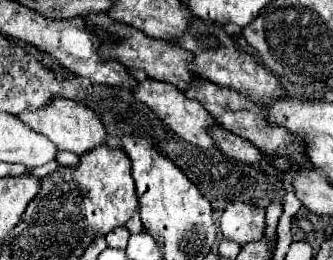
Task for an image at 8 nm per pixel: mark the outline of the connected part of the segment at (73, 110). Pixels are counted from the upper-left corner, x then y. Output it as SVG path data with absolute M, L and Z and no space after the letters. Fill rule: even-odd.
M52 98L44 108L38 108L34 112L24 112L18 114L18 118L28 124L32 130L36 130L38 134L44 134L48 140L52 140L58 150L68 150L74 154L84 154L88 150L92 150L96 144L100 144L106 136L104 126L100 122L100 118L86 106L82 106L80 102L74 100L66 100L66 98Z

